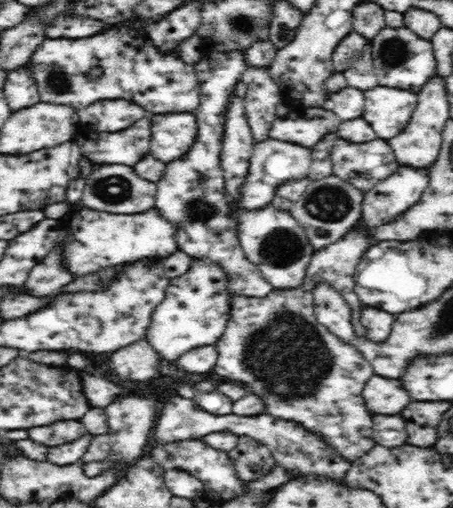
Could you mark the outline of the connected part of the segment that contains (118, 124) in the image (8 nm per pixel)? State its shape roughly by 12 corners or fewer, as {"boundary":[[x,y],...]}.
{"boundary":[[125,99],[78,109],[93,131],[123,131],[149,115]]}

